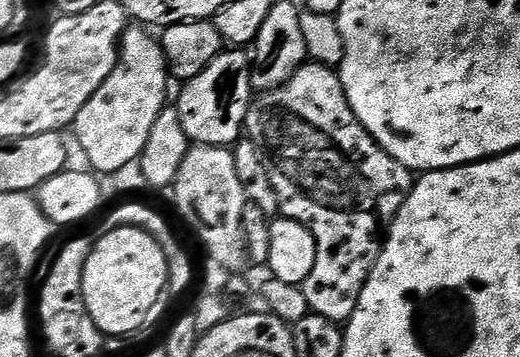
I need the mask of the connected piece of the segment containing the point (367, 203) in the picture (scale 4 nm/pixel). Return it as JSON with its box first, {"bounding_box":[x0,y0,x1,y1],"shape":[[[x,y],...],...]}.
{"bounding_box":[244,62,413,324],"shape":[[[305,62],[290,81],[273,91],[257,94],[244,125],[247,138],[253,139],[268,157],[270,181],[274,181],[274,189],[278,189],[280,215],[306,225],[316,242],[314,269],[310,269],[310,277],[302,284],[309,312],[347,324],[378,261],[392,218],[412,191],[413,172],[376,144],[371,133],[358,121],[354,109],[350,109],[339,74],[319,62]]]}

